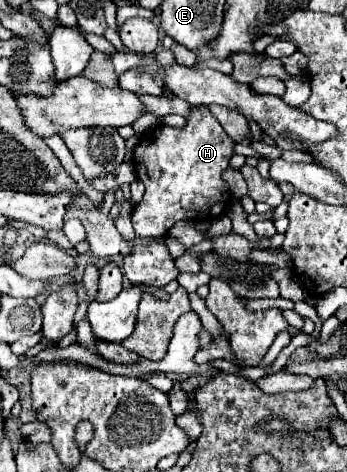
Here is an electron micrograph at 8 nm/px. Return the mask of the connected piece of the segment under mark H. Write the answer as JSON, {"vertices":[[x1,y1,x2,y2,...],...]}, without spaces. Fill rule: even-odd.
{"vertices":[[191,105,189,111,193,111,193,113,187,117,187,125,183,129,165,127,165,125,151,129,149,133,145,133,141,137,139,145,133,151,137,177,145,183,145,195,143,195,141,203,135,207,133,217,131,217,135,233,139,237,157,239,157,237,167,235,171,225,181,221,181,219,185,219,185,221,211,221,229,209,231,195,229,195,229,187,223,181,221,173,223,173,223,169,229,167,229,159,233,155,235,143,223,131,221,123,211,115,207,105,203,105,203,107]]}

